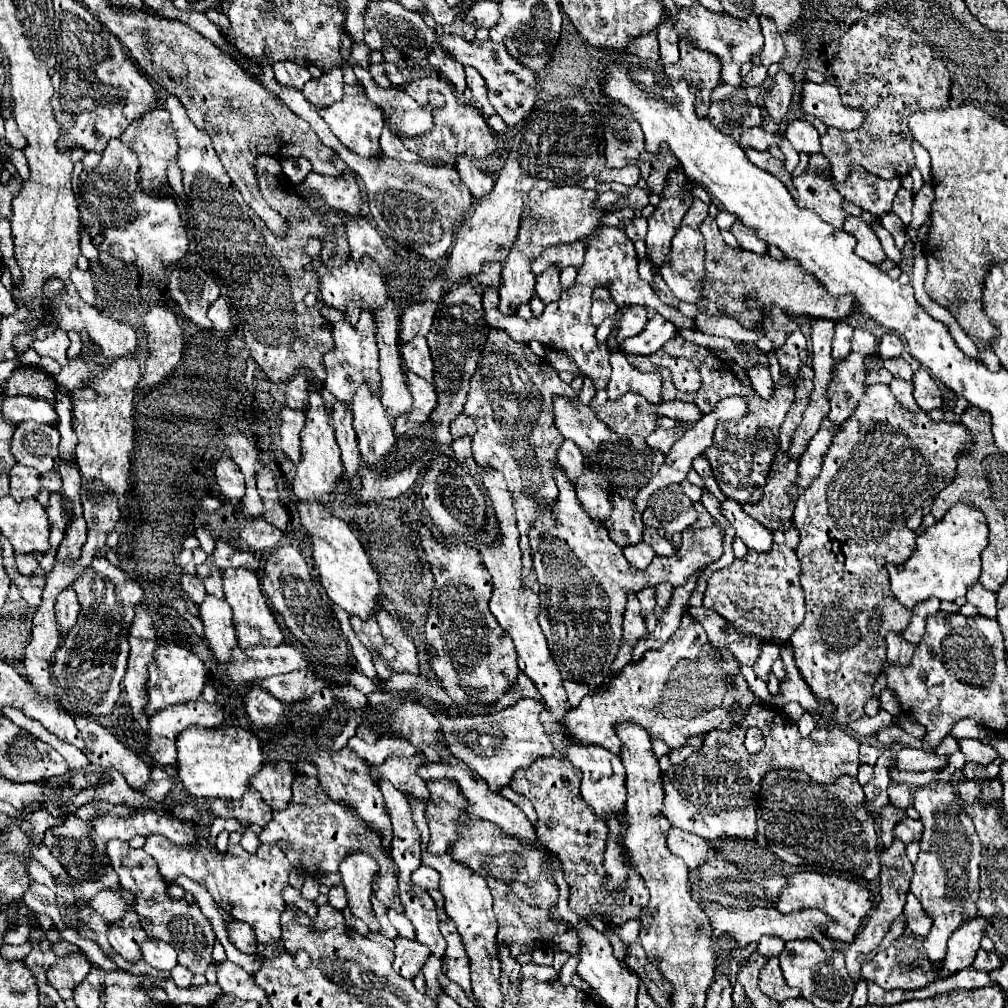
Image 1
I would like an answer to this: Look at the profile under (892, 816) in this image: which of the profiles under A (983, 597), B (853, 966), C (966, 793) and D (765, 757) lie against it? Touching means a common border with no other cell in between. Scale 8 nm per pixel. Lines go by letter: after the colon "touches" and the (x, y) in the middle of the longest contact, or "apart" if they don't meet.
A: apart
B: touches (890, 844)
C: apart
D: apart

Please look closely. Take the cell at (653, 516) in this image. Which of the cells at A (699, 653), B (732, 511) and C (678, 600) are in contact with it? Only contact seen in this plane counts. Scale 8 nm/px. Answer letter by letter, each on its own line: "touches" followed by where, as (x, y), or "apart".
A: apart
B: apart
C: apart

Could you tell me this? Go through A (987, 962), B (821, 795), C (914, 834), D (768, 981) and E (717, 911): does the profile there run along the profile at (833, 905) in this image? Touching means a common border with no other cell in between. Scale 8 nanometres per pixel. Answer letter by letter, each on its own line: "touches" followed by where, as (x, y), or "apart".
A: apart
B: touches (820, 872)
C: apart
D: apart
E: touches (813, 908)

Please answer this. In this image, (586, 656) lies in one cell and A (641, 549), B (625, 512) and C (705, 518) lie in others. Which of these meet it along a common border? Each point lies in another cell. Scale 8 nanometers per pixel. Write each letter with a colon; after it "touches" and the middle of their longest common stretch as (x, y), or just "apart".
A: touches (633, 565)
B: touches (612, 538)
C: touches (703, 528)

